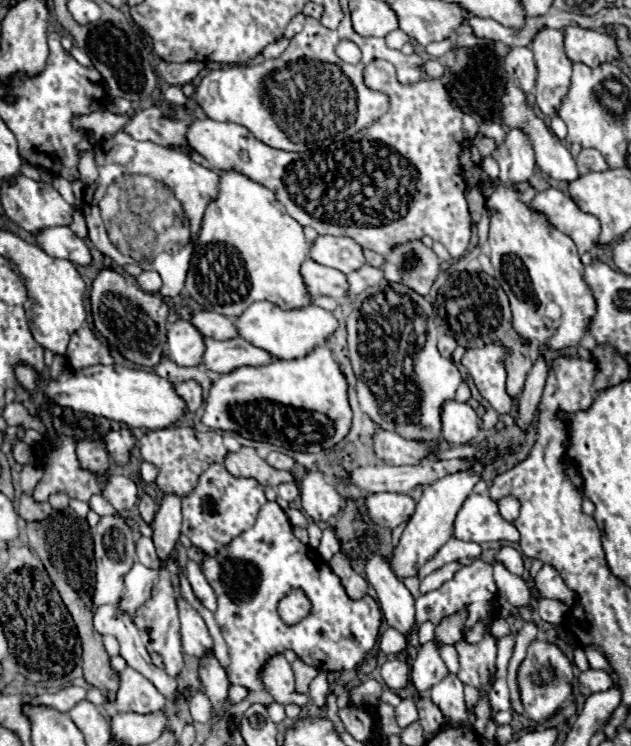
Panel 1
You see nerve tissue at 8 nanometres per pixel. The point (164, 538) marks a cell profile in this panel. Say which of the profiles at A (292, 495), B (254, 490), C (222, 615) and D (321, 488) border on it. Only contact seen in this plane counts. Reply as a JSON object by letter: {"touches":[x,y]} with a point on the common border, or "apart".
{"A":"apart","B":{"touches":[182,517]},"C":"apart","D":"apart"}

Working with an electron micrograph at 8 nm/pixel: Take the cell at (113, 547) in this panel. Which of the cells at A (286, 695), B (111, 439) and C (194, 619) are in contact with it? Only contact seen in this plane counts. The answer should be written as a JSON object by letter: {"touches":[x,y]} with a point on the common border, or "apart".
{"A":"apart","B":"apart","C":"apart"}

